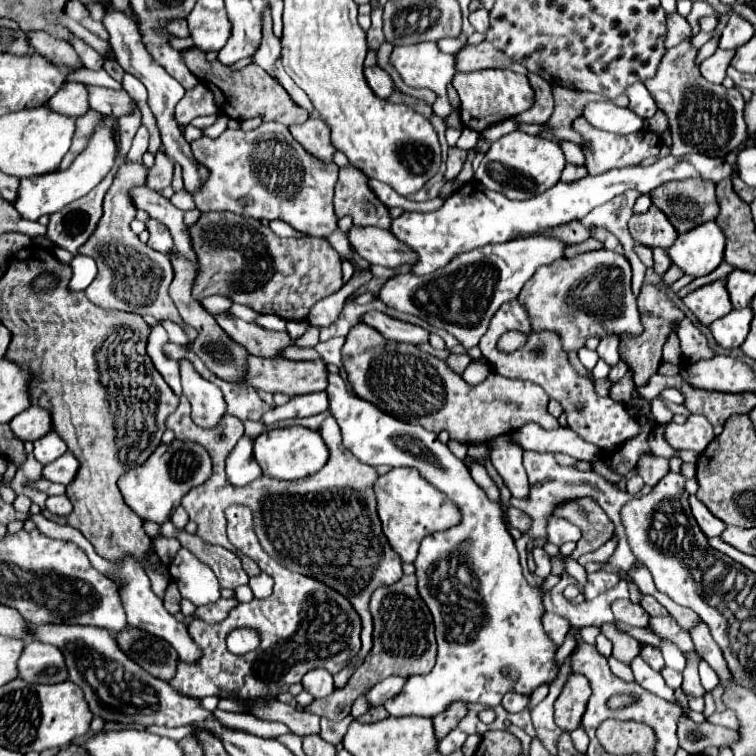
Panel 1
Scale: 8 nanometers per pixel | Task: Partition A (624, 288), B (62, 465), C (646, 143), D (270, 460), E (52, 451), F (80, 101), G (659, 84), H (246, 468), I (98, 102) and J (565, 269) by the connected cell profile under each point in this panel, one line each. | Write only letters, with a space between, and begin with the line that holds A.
A J
B
C
D
E
F
G
H
I

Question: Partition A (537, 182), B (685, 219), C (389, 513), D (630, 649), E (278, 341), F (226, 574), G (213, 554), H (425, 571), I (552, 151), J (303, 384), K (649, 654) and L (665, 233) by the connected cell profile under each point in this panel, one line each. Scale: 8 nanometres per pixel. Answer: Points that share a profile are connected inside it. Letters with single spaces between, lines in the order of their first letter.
A I
B
C
D
E
F G
H
J
K
L

